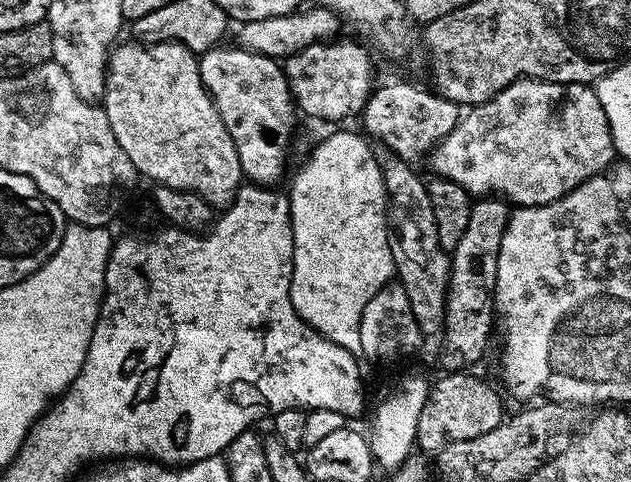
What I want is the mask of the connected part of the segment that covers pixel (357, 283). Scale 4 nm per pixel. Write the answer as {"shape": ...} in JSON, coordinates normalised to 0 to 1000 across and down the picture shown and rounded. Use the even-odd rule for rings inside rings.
{"shape":[[[536,266],[531,278],[518,282],[512,295],[504,295],[498,303],[498,313],[485,328],[485,338],[472,353],[472,363],[466,369],[466,380],[461,382],[460,394],[456,392],[456,409],[460,413],[460,454],[463,456],[463,490],[466,492],[466,554],[463,556],[463,581],[460,583],[460,612],[463,614],[463,631],[469,639],[469,647],[488,674],[501,689],[507,689],[520,705],[526,705],[532,714],[539,714],[539,722],[553,726],[556,730],[571,728],[571,656],[577,656],[577,631],[583,631],[583,622],[590,622],[590,614],[596,614],[596,606],[602,606],[602,598],[609,598],[626,575],[624,541],[621,539],[621,515],[618,512],[618,492],[615,490],[615,473],[612,471],[612,384],[609,382],[609,365],[605,363],[604,334],[596,326],[593,330],[591,311],[574,290],[575,280],[566,278],[561,270],[542,270],[548,266]]]}

